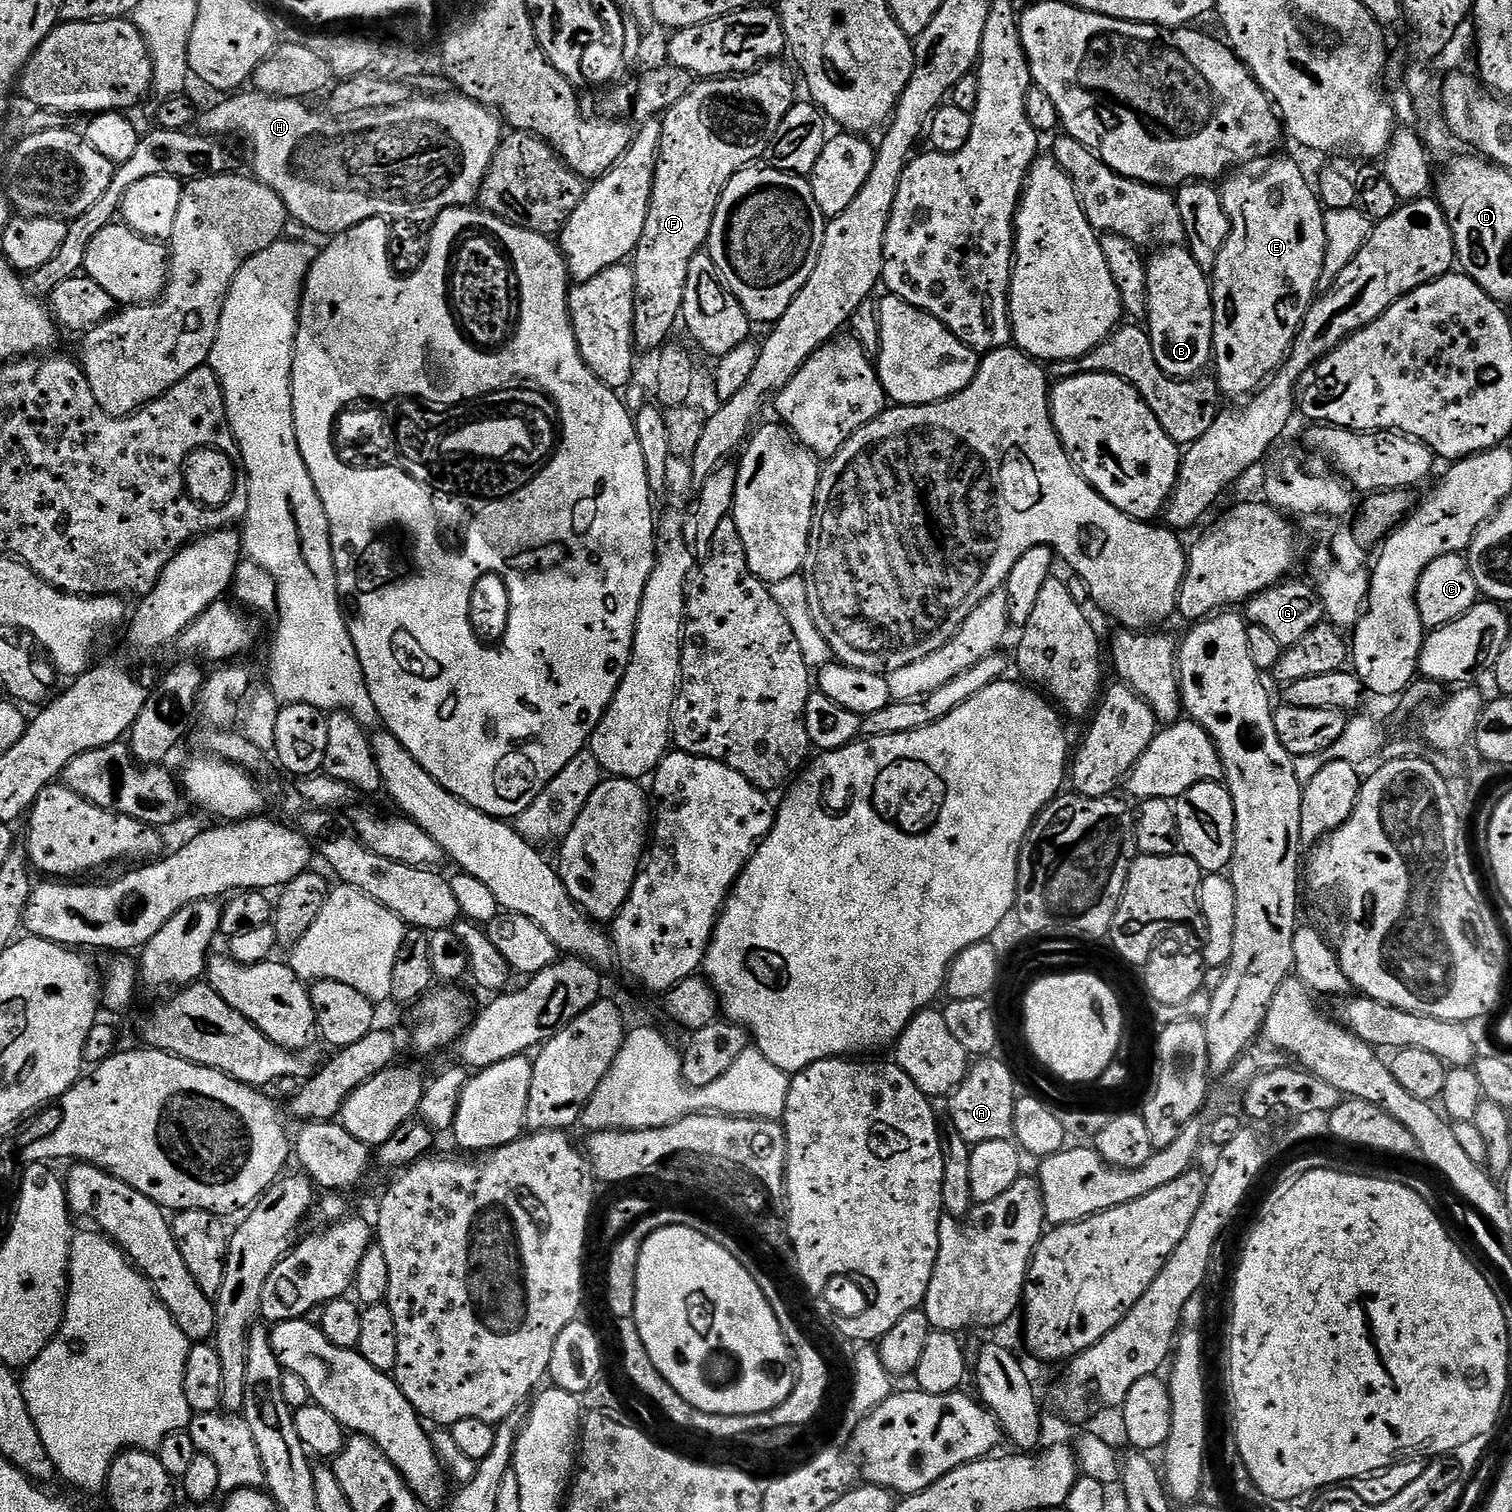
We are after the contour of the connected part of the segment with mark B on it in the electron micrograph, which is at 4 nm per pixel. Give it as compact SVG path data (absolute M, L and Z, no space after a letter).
M1164 246L1147 261L1146 290L1148 314L1146 335L1151 359L1163 375L1176 380L1190 380L1213 363L1212 335L1214 306L1209 273L1194 262L1192 253L1184 246Z

